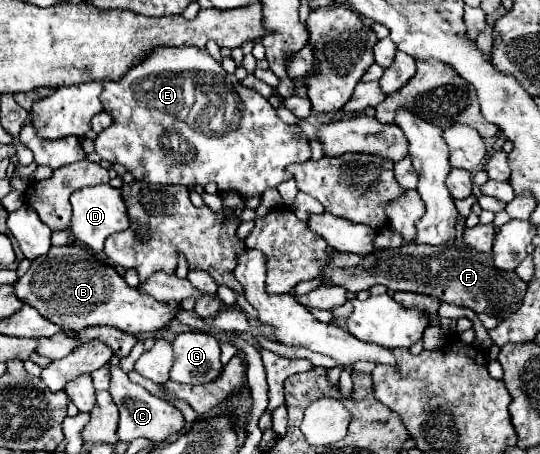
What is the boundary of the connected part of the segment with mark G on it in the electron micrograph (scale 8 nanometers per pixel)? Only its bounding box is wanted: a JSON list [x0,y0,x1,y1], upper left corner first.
[170,332,222,384]

